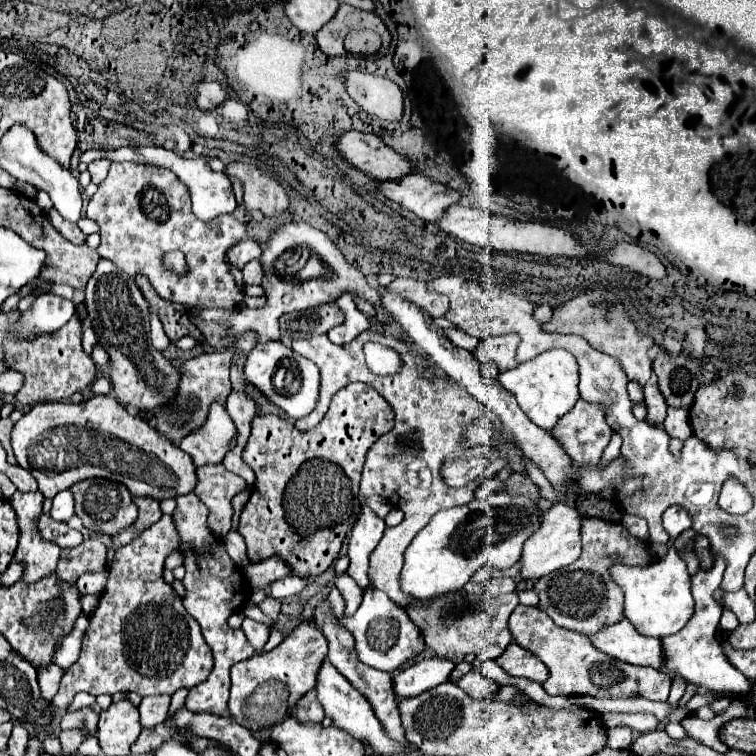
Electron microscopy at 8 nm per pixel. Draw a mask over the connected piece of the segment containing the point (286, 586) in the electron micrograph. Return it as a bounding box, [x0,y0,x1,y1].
[270,575,310,599]

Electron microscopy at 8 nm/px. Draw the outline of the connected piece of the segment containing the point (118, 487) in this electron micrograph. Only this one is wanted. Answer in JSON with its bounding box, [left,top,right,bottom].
[70,479,138,535]

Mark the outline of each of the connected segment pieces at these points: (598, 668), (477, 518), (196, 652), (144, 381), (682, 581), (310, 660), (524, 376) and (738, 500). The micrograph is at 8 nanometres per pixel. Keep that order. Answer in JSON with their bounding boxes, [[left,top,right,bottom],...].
[[510,605,672,701],[400,491,542,601],[52,515,214,711],[84,261,180,411],[610,547,694,637],[228,621,328,723],[500,349,580,431],[718,477,752,515]]

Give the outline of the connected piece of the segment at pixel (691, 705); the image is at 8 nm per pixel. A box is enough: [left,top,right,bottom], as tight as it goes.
[684,693,714,713]

